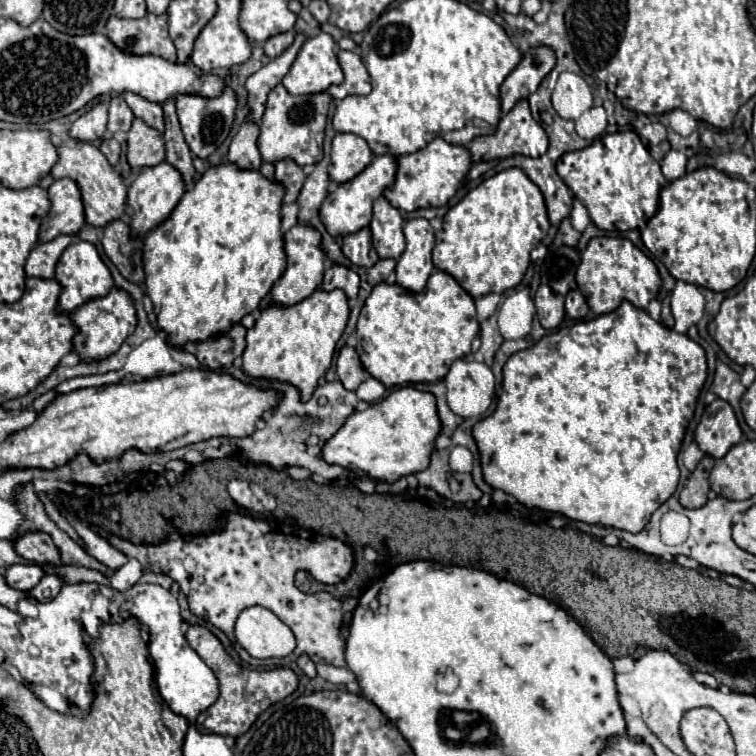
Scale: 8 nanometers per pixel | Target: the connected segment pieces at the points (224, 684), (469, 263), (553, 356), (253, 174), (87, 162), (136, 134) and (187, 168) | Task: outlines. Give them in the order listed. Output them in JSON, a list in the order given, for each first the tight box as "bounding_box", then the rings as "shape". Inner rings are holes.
[{"bounding_box":[186,625,298,737],"shape":[[[194,625],[186,631],[186,639],[190,647],[206,661],[206,665],[216,673],[220,681],[220,697],[218,701],[202,711],[196,719],[196,729],[200,733],[218,733],[224,737],[240,737],[244,735],[260,713],[264,713],[270,705],[282,701],[298,687],[298,677],[290,667],[270,669],[270,671],[250,671],[248,675],[240,675],[242,667],[224,651],[222,643],[214,637],[214,633],[202,625]]]},{"bounding_box":[432,169,548,299],"shape":[[[520,169],[500,171],[444,215],[432,251],[434,267],[452,275],[474,299],[486,293],[504,293],[522,281],[530,265],[530,251],[540,245],[542,231],[548,231],[548,227],[540,189]]]},{"bounding_box":[472,301,708,533],"shape":[[[622,301],[622,305],[618,309],[606,313],[606,315],[590,319],[586,323],[578,323],[574,327],[558,329],[556,333],[548,333],[530,349],[518,351],[518,353],[514,353],[514,357],[510,357],[506,361],[506,365],[502,369],[502,375],[504,375],[502,395],[496,403],[494,413],[490,417],[478,421],[472,427],[472,437],[478,445],[484,481],[490,487],[502,489],[504,493],[516,497],[518,503],[522,503],[526,507],[560,513],[568,519],[590,523],[590,525],[604,525],[604,527],[624,529],[630,533],[640,533],[644,529],[646,521],[650,519],[650,515],[676,491],[678,477],[680,477],[676,457],[678,457],[688,421],[694,417],[696,399],[706,381],[706,373],[708,373],[706,355],[698,343],[688,339],[688,335],[680,335],[680,333],[664,327],[662,323],[654,321],[646,311],[634,307],[628,301]]]},{"bounding_box":[142,163,286,349],"shape":[[[224,163],[220,167],[210,167],[200,181],[196,181],[180,199],[180,203],[176,205],[174,213],[162,223],[158,225],[158,229],[150,231],[144,237],[144,247],[142,247],[142,263],[144,263],[144,285],[146,285],[146,295],[152,301],[154,307],[154,315],[156,315],[156,327],[166,335],[168,345],[182,349],[188,343],[198,343],[198,341],[206,341],[210,337],[216,337],[220,333],[226,333],[226,329],[230,329],[230,325],[240,323],[240,319],[252,311],[256,311],[260,307],[260,303],[264,301],[264,297],[270,293],[272,285],[276,283],[276,279],[284,273],[286,269],[286,255],[284,255],[284,247],[282,247],[282,233],[280,233],[280,207],[282,207],[282,195],[284,195],[284,187],[264,179],[258,171],[242,171],[232,163]]]},{"bounding_box":[50,143,126,227],"shape":[[[76,143],[74,147],[56,145],[56,149],[58,149],[58,163],[52,167],[50,175],[54,179],[68,177],[80,187],[86,221],[94,227],[104,227],[106,223],[122,217],[122,213],[126,209],[126,187],[124,187],[120,175],[114,173],[110,163],[106,161],[106,157],[100,153],[100,149],[94,147],[92,143]]]},{"bounding_box":[128,119,164,169],"shape":[[[134,119],[128,131],[128,163],[132,169],[154,167],[164,161],[164,137],[156,129]]]},{"bounding_box":[162,99,198,185],"shape":[[[174,99],[166,101],[162,107],[164,107],[164,121],[166,121],[166,131],[164,131],[164,137],[166,137],[166,161],[182,175],[186,185],[194,183],[198,179],[198,175],[196,175],[188,145],[184,143],[184,135],[182,135],[180,125],[178,125]]]}]

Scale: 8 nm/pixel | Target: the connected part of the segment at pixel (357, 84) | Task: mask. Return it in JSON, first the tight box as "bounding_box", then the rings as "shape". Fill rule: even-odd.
{"bounding_box":[328,51,370,101],"shape":[[[338,51],[338,63],[344,71],[344,83],[332,85],[328,89],[334,101],[342,101],[348,95],[368,95],[370,93],[370,75],[356,51]]]}

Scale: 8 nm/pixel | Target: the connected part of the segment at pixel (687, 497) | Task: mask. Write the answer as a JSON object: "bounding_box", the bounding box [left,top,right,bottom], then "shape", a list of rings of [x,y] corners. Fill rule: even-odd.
{"bounding_box":[680,455,712,507],"shape":[[[706,455],[698,467],[690,473],[690,479],[686,483],[686,487],[680,491],[680,505],[682,507],[702,507],[708,501],[708,473],[712,467],[712,459]]]}

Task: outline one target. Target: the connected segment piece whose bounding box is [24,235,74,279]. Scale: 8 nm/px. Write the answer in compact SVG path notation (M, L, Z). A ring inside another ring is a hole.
M60 235L48 243L36 245L26 259L26 267L24 267L26 275L28 277L40 277L40 279L54 279L56 261L70 243L74 243L74 237Z

